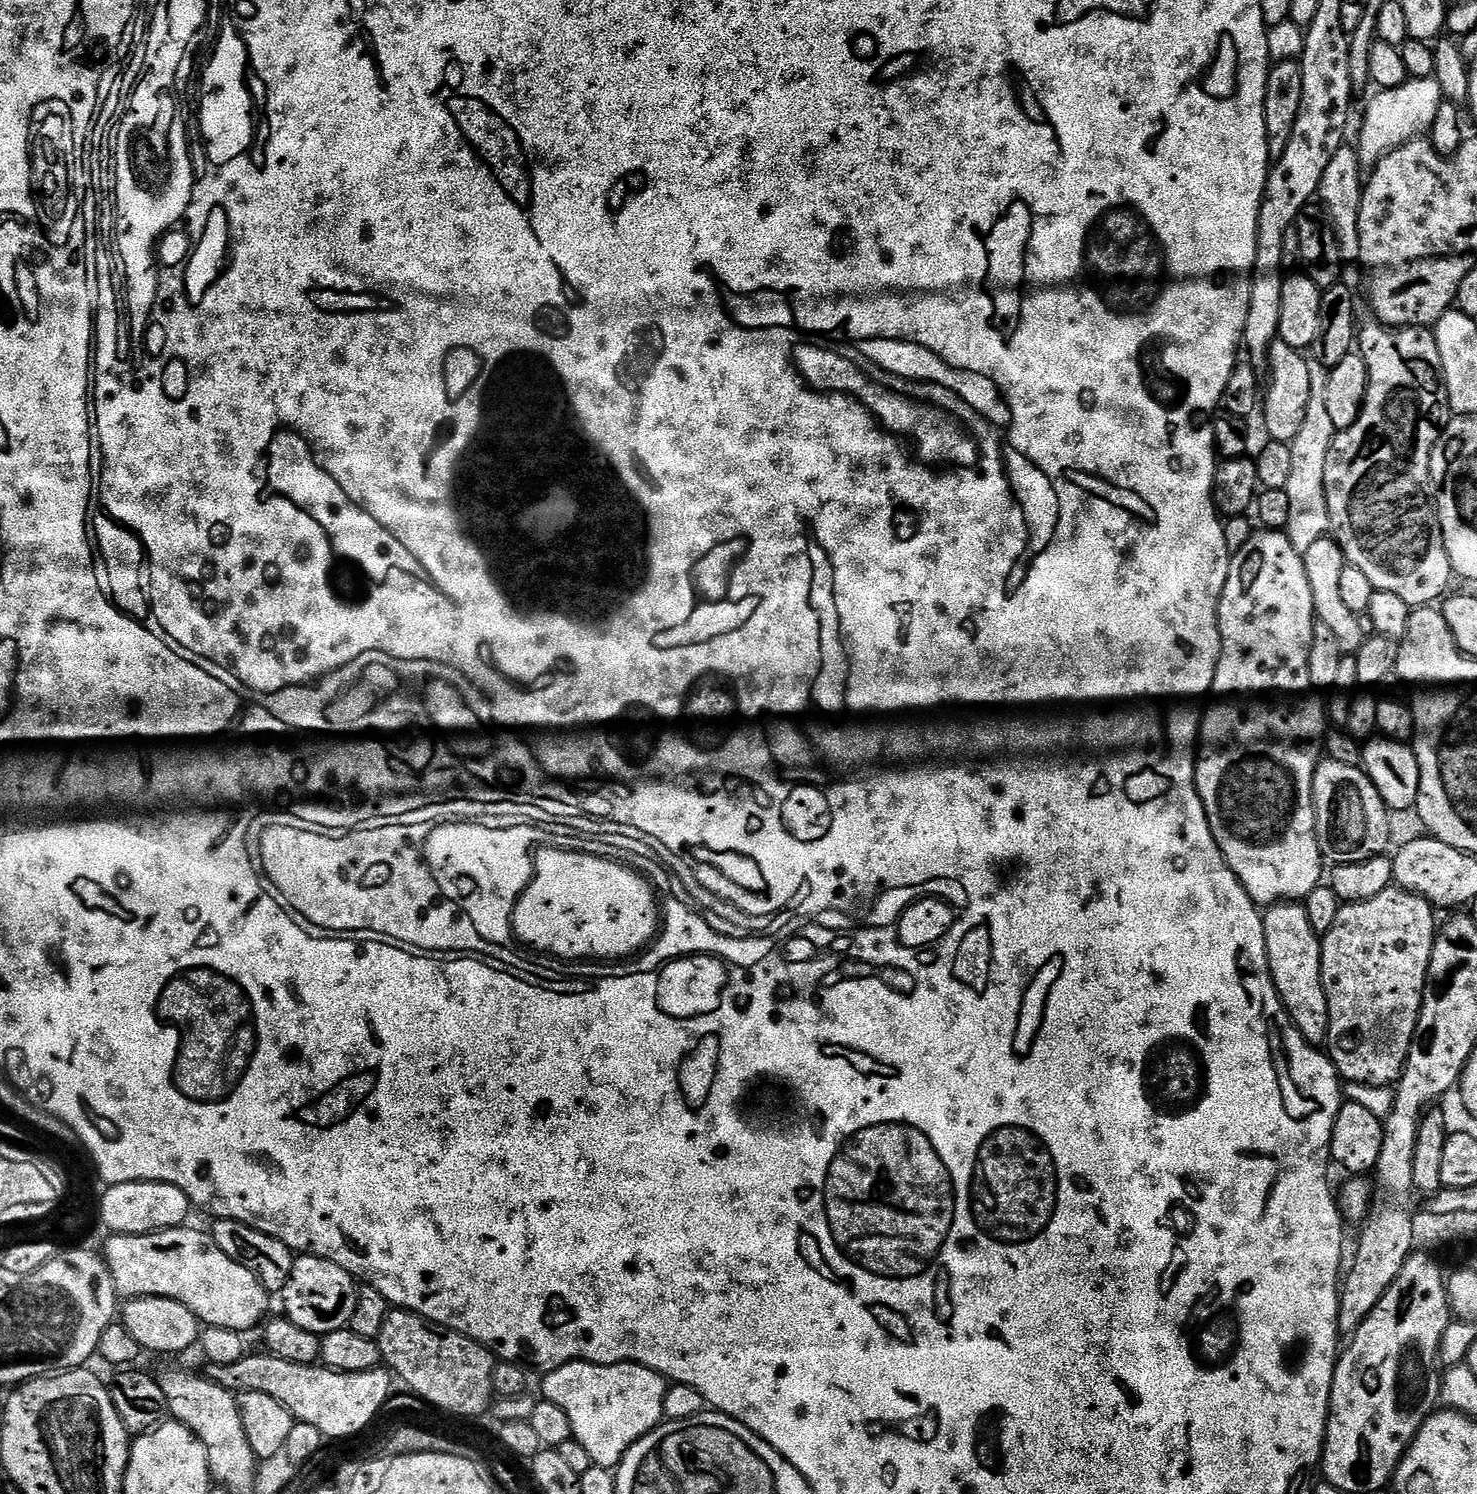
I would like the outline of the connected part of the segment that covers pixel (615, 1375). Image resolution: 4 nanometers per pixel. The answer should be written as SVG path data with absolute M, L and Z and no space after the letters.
M576 1360L572 1364L563 1364L561 1368L551 1369L545 1376L548 1377L544 1380L543 1399L566 1410L572 1439L582 1442L595 1467L615 1469L630 1446L659 1428L664 1420L664 1399L669 1385L660 1373L641 1364L587 1364L584 1360Z

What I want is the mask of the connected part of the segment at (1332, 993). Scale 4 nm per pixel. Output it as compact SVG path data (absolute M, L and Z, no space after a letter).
M1395 886L1382 890L1378 898L1370 898L1361 904L1344 904L1338 914L1338 919L1334 921L1334 926L1322 937L1320 953L1322 954L1322 986L1326 994L1326 1006L1328 1007L1328 1035L1326 1037L1326 1052L1330 1057L1332 1065L1341 1077L1349 1084L1364 1084L1366 1086L1376 1086L1386 1088L1395 1085L1400 1079L1404 1063L1408 1057L1408 1051L1412 1045L1412 1039L1418 1026L1420 1017L1420 1007L1424 1001L1424 983L1428 977L1428 967L1430 966L1430 954L1436 941L1438 931L1438 920L1435 920L1434 909L1427 900L1420 896L1414 896L1409 892L1403 892L1401 888Z

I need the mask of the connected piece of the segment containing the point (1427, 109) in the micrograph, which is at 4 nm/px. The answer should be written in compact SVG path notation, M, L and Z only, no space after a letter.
M1435 78L1431 80L1408 79L1400 88L1385 88L1375 93L1364 108L1364 133L1360 136L1359 151L1362 164L1371 170L1386 154L1411 140L1427 137L1434 126L1441 104L1445 103L1442 90Z

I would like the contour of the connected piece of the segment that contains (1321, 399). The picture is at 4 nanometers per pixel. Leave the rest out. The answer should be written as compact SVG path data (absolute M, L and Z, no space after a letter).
M1308 360L1310 366L1310 406L1306 408L1306 422L1298 432L1298 438L1291 442L1294 463L1290 466L1290 482L1286 491L1290 494L1290 522L1286 529L1288 540L1300 552L1310 550L1313 542L1318 538L1329 535L1328 507L1326 506L1326 458L1330 454L1332 439L1337 430L1334 422L1330 422L1330 413L1326 410L1326 382L1329 369L1324 367L1321 360Z

